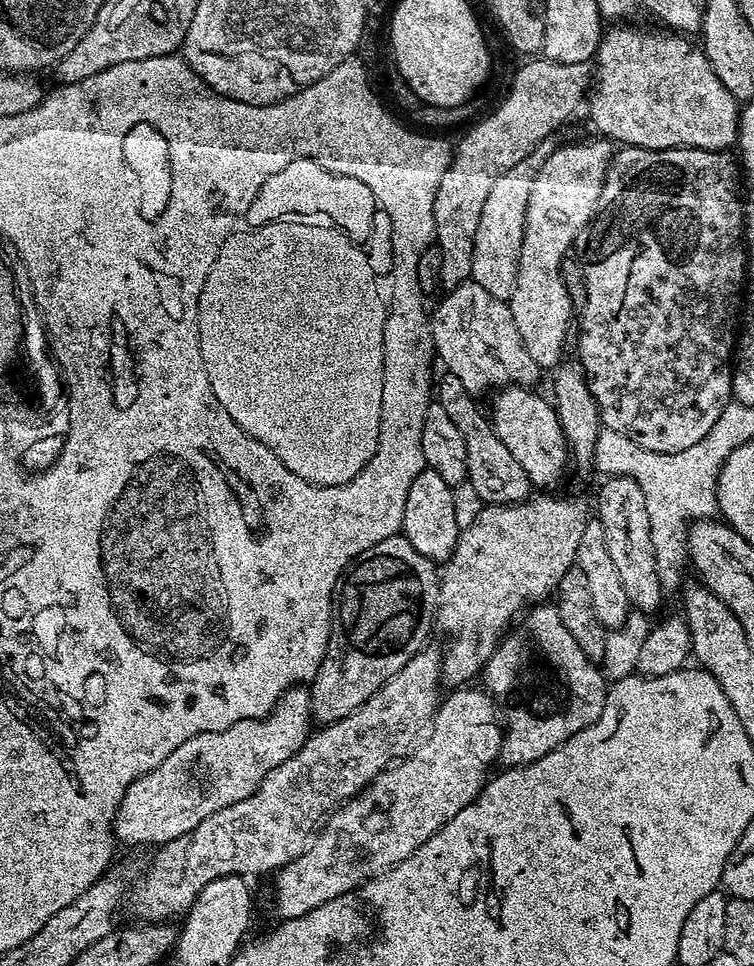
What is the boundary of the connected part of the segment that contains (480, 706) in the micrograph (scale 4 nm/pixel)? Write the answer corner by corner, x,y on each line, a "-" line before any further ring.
476,686
449,691
452,693
441,699
426,735
412,751
331,813
304,853
275,873
280,920
298,918
410,858
458,810
476,800
486,783
484,771
500,760
504,742
497,738
497,705
483,687
472,687

